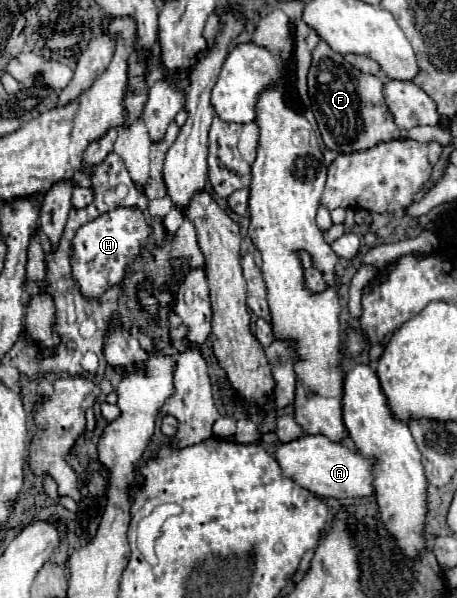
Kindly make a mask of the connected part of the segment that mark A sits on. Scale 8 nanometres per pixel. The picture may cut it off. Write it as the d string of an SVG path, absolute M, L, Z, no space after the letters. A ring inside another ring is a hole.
M302 434L292 442L278 444L274 458L282 470L282 476L294 480L298 486L322 498L364 498L374 494L374 460L364 458L358 452L352 452L344 444L332 442L322 434Z

